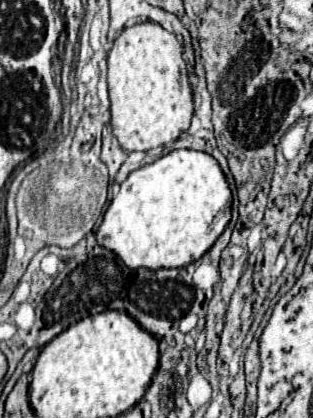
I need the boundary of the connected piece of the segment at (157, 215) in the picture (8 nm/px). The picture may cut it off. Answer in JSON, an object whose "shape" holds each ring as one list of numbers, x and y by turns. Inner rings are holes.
{"shape":[[175,149,159,157,157,161,129,173,129,177,121,183,119,193,111,199,103,215,103,221,95,233,95,239,101,247,119,255,129,269,187,267,211,249,211,245,227,227,229,219,231,219,231,191,223,171,219,169,219,163,209,153,203,151]]}

